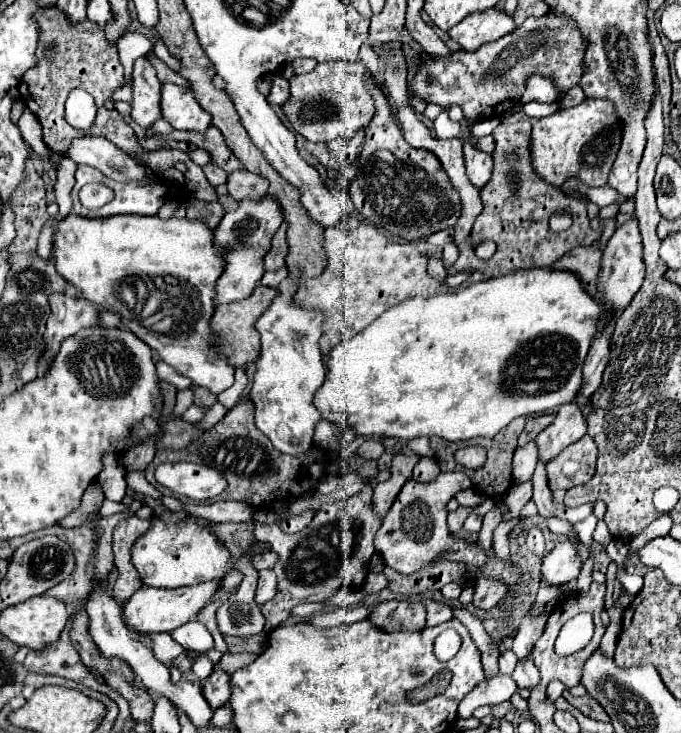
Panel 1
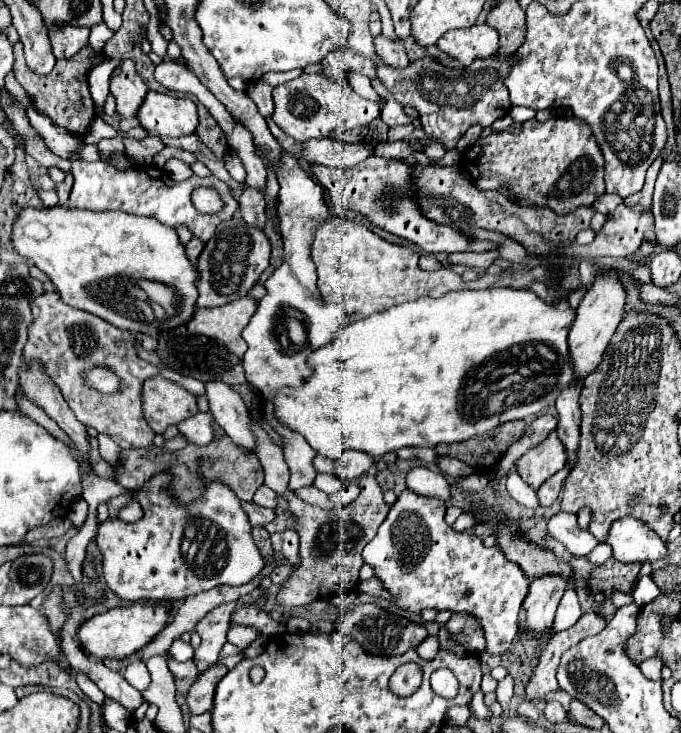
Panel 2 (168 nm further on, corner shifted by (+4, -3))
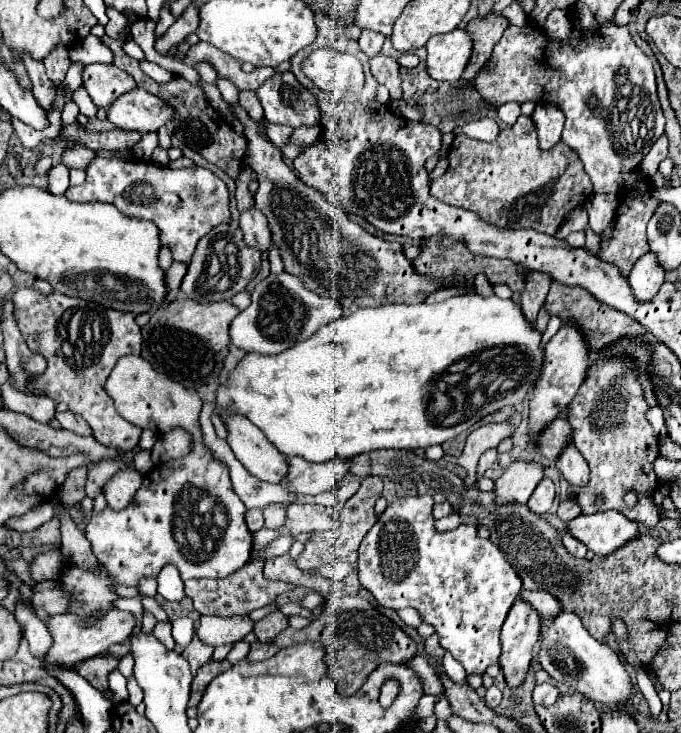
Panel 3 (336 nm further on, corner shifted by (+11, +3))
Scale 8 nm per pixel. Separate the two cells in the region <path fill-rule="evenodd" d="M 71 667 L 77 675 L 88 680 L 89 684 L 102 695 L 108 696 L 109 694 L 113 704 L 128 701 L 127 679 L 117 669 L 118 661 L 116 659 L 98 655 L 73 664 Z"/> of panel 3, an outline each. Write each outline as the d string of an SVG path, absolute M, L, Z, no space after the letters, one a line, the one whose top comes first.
M98 655L73 664L71 667L77 675L88 680L89 684L95 690L100 691L102 695L108 696L110 694L109 674L117 670L118 661L116 659L106 658L105 655Z
M114 670L109 674L109 691L113 704L120 701L128 701L129 691L127 687L127 679L124 678L120 670Z

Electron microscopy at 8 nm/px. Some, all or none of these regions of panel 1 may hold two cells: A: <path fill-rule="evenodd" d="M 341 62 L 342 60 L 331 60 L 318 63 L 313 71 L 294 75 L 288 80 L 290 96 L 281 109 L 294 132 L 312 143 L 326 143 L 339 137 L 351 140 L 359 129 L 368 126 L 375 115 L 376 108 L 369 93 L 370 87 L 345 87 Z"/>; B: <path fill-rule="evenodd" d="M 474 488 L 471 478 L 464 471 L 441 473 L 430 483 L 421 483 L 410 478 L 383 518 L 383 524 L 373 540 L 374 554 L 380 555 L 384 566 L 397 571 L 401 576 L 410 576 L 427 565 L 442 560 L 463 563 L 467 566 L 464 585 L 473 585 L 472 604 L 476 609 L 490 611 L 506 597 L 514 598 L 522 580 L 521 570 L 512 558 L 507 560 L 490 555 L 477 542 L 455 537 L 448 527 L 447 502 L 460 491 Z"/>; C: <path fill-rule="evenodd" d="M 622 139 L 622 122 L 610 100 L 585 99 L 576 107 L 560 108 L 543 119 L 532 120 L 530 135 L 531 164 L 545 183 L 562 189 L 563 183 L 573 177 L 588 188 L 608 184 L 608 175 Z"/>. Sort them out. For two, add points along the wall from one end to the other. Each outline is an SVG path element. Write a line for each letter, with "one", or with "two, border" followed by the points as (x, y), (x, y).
A: one
B: two, border (474, 586), (474, 573), (479, 569), (487, 578), (500, 580), (506, 586), (507, 596)
C: one

